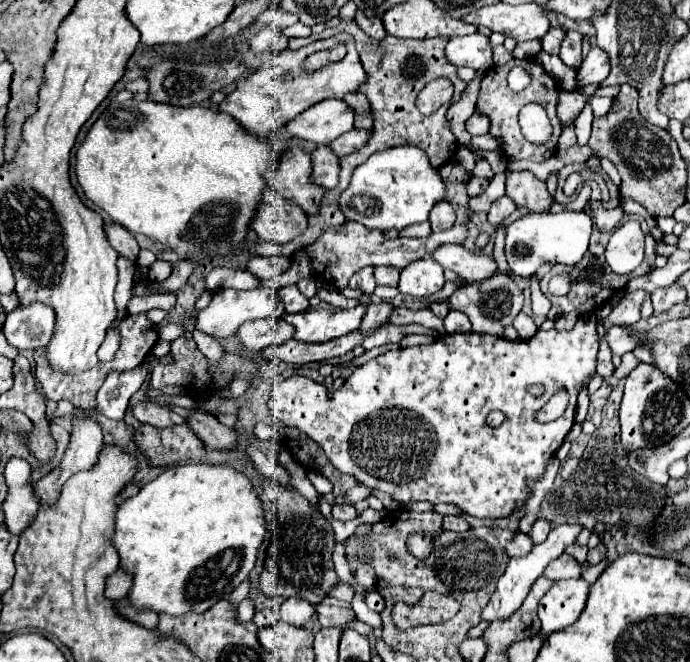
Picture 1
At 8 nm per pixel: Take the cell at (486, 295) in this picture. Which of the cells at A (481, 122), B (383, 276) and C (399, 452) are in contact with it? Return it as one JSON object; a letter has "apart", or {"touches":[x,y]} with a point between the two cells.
{"A":"apart","B":"apart","C":{"touches":[487,333]}}

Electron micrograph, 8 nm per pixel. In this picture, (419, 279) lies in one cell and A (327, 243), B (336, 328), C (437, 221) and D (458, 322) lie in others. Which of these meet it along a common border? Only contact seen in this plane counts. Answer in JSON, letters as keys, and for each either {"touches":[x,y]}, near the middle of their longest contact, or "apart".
{"A":{"touches":[413,260]},"B":"apart","C":"apart","D":"apart"}

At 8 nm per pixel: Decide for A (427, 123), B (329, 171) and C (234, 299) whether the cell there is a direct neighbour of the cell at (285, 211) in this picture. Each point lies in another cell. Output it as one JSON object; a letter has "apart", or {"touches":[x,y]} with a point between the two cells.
{"A":{"touches":[273,241]},"B":"apart","C":"apart"}

